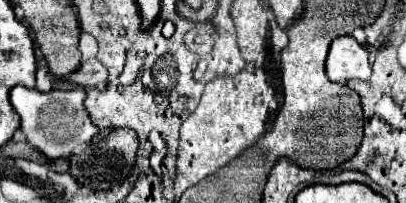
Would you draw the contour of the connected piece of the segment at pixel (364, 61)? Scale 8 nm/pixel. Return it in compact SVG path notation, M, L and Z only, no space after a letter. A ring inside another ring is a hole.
M352 36L334 38L326 60L326 74L332 82L338 84L346 84L352 78L368 80L372 74L368 50L358 44Z

